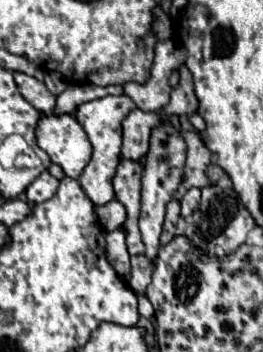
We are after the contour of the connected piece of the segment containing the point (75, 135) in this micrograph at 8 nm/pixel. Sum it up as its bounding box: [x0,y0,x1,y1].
[36,114,92,180]

